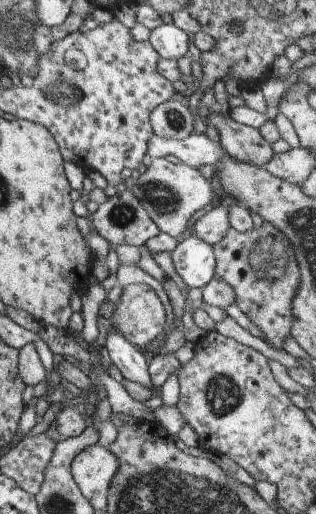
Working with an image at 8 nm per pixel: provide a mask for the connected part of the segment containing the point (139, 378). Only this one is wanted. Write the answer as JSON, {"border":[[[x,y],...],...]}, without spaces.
{"border":[[[111,329],[105,337],[105,350],[107,356],[110,358],[110,363],[115,365],[124,379],[131,380],[131,382],[138,382],[143,386],[151,386],[154,391],[155,388],[150,384],[150,378],[147,372],[148,364],[145,358],[141,355],[139,348],[131,344],[117,329]]]}

